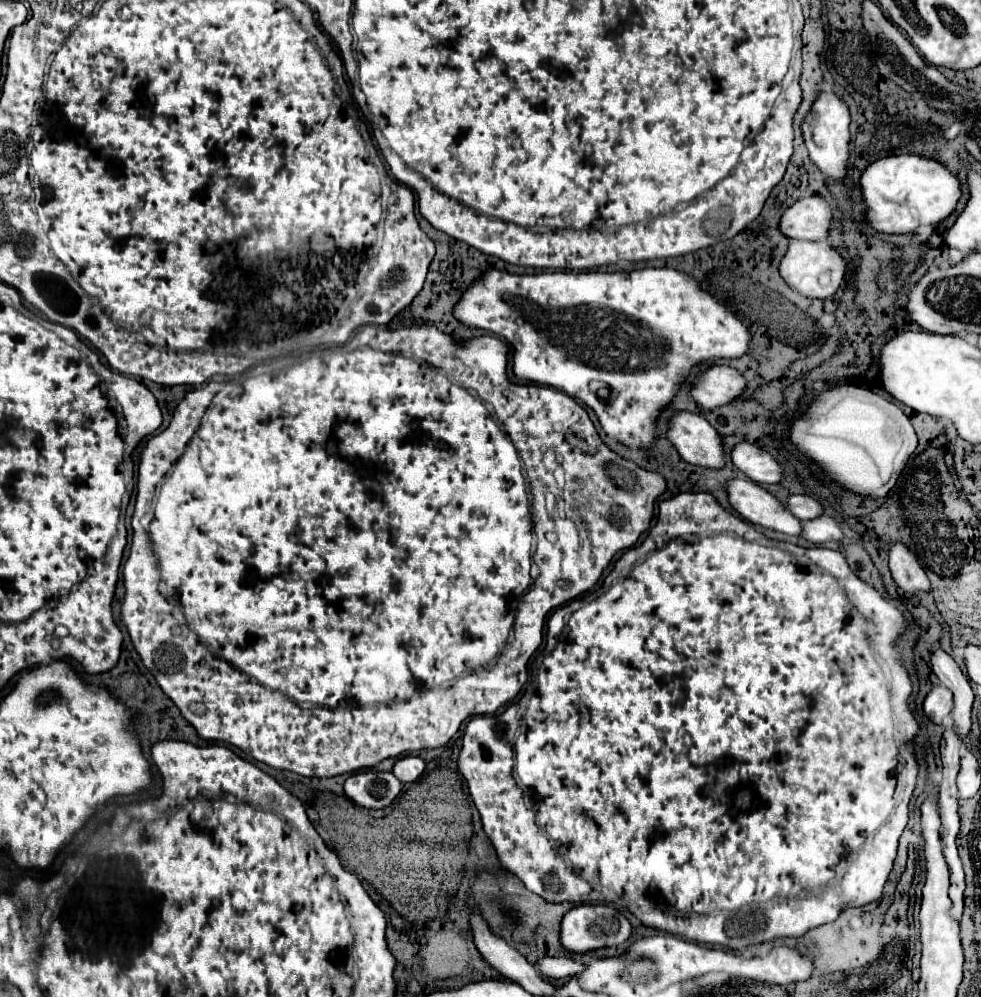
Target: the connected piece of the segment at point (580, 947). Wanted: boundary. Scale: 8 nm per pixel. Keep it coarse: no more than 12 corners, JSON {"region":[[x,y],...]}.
{"region":[[611,905],[563,915],[559,941],[571,953],[617,947],[631,923]]}

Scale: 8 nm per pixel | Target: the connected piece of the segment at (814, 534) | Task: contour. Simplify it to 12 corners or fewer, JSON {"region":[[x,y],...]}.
{"region":[[821,515],[803,523],[801,537],[821,545],[841,539],[831,517]]}

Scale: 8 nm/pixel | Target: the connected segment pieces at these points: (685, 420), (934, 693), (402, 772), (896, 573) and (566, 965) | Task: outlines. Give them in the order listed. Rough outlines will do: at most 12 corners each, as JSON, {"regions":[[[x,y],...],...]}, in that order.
{"regions":[[[677,411],[667,439],[687,463],[723,467],[721,437],[703,415]],[[933,687],[923,701],[923,713],[941,725],[951,709],[953,695]],[[419,755],[401,757],[393,775],[401,783],[415,783],[425,771]],[[895,543],[889,569],[909,595],[929,593],[925,569],[913,551]],[[543,955],[535,961],[549,979],[579,975],[585,969],[569,957]]]}

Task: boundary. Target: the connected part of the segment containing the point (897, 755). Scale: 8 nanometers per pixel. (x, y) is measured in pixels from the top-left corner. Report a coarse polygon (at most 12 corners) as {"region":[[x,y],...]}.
{"region":[[659,503],[457,769],[549,903],[881,897],[903,615]]}

